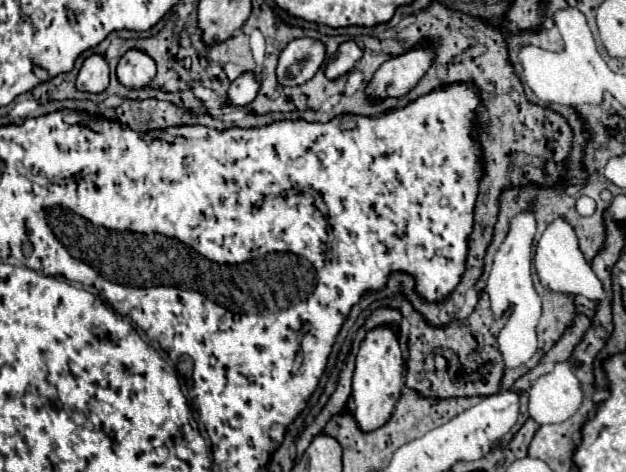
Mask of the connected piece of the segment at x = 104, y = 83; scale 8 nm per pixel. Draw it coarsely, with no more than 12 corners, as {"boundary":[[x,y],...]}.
{"boundary":[[89,56],[75,86],[81,92],[103,92],[109,66],[103,56]]}

